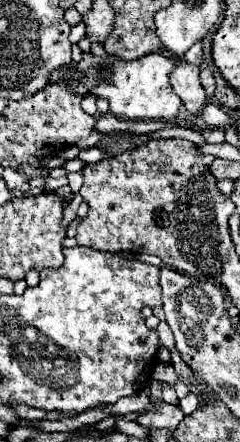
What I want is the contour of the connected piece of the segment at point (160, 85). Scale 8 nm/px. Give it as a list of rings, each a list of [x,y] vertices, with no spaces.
[[[83,53],[81,63],[71,63],[67,69],[79,69],[83,73],[83,85],[79,85],[79,93],[87,95],[93,91],[97,97],[103,97],[111,105],[111,113],[119,119],[165,119],[171,121],[177,117],[181,99],[173,93],[169,83],[169,73],[175,69],[175,61],[161,53],[151,53],[135,61],[123,61],[119,57],[99,57],[91,53]]]

